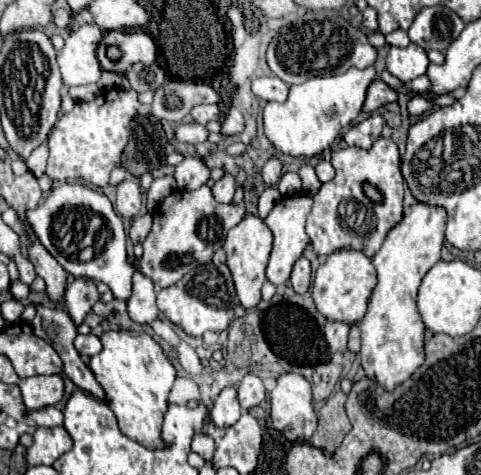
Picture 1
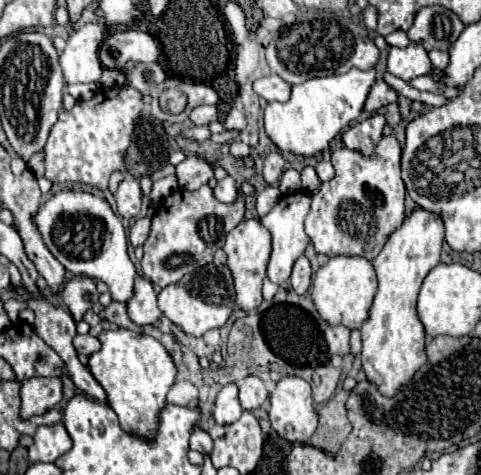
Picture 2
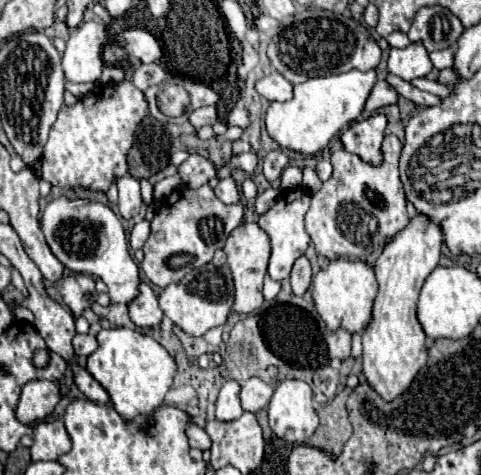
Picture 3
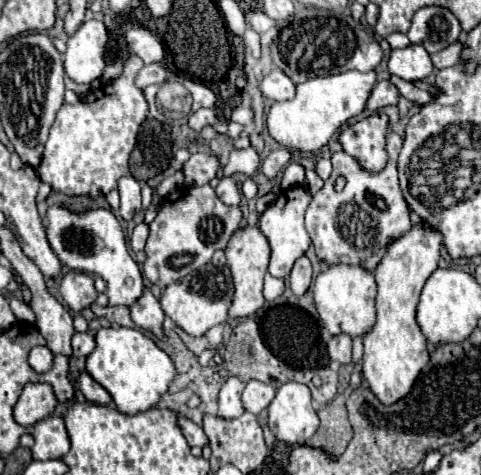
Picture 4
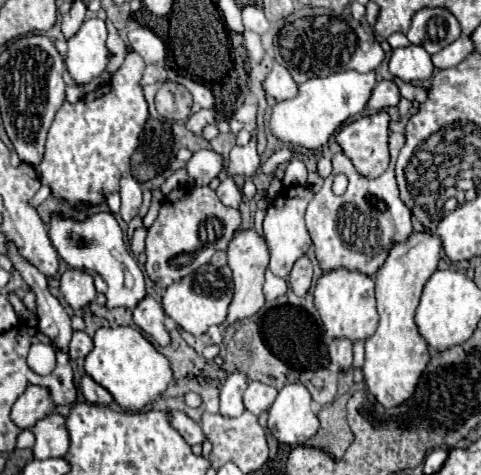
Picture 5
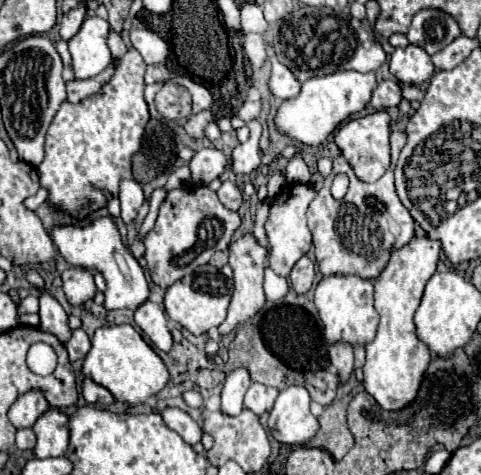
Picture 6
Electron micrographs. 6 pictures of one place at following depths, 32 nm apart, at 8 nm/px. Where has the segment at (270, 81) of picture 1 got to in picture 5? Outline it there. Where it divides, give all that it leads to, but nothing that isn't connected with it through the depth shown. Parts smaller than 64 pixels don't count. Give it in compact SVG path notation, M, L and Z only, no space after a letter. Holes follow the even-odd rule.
M274 64L272 72L264 82L264 88L266 88L266 94L272 96L274 100L288 100L288 98L294 98L298 92L296 80L292 80L292 74L280 64Z

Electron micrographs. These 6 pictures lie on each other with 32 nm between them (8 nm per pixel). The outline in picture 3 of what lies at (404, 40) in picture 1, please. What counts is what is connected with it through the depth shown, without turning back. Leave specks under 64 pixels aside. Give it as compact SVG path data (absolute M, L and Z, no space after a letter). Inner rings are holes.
M392 32L390 36L386 36L386 42L392 48L406 48L410 44L410 40L408 40L408 36L404 32Z

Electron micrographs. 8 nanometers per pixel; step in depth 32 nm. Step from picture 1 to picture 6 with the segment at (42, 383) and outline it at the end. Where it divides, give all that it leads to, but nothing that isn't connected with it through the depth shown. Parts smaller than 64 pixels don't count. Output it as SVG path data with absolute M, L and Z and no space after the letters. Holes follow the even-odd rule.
M28 392L24 396L20 396L12 408L8 410L8 418L14 424L14 428L30 428L34 426L34 422L38 420L38 416L42 412L46 412L50 406L46 402L46 398L42 396L42 392Z

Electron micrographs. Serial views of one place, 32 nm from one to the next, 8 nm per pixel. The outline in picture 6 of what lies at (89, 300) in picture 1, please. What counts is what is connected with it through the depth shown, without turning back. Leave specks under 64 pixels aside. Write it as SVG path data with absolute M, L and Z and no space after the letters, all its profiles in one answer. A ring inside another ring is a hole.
M68 268L62 272L62 288L64 294L68 296L70 304L78 306L84 304L88 298L94 298L96 294L96 284L94 276L86 268Z

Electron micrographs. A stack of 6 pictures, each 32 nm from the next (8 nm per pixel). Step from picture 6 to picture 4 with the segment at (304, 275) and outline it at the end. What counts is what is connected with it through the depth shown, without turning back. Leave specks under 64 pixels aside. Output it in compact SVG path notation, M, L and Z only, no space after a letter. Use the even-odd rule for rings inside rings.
M302 256L296 260L296 264L290 272L290 288L296 296L302 296L302 294L306 294L310 284L312 284L312 264L306 256Z

